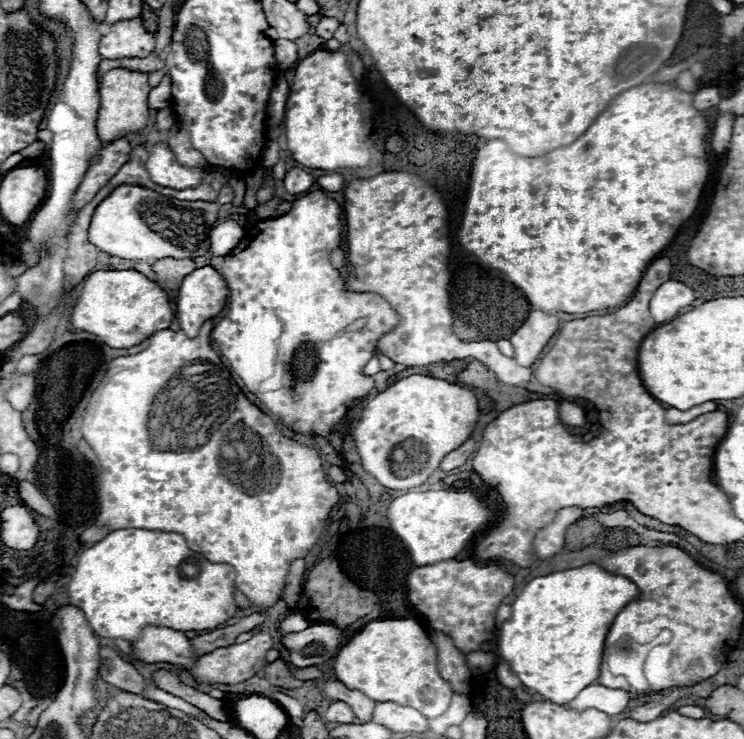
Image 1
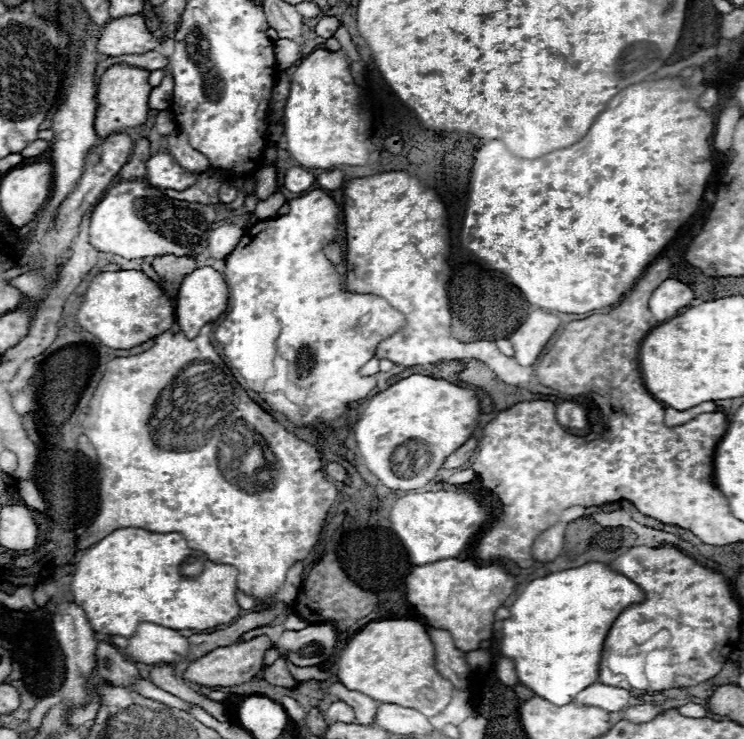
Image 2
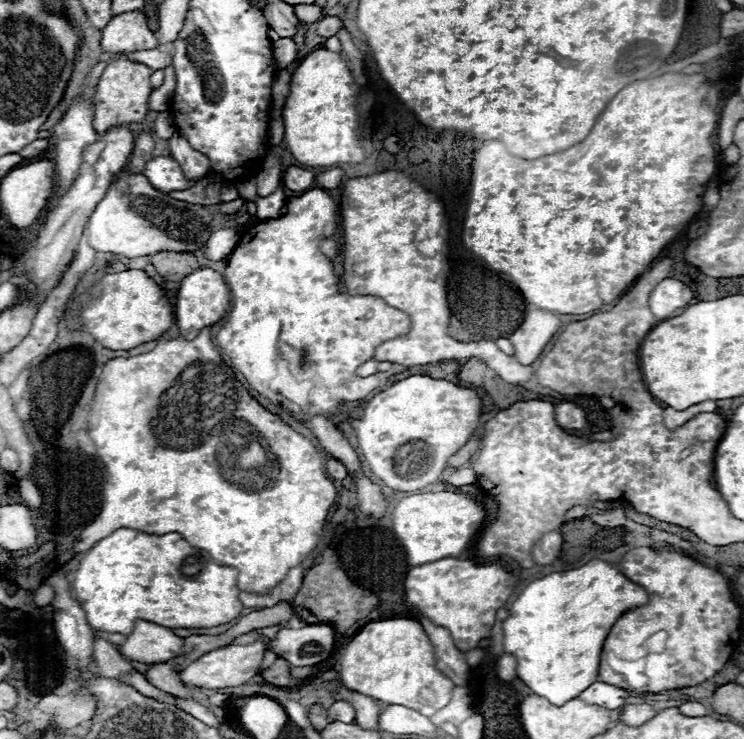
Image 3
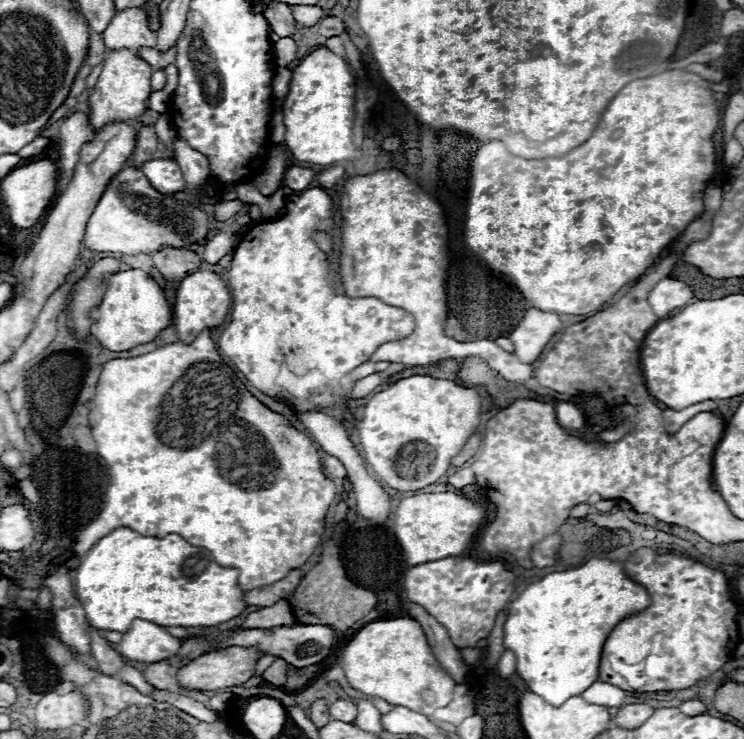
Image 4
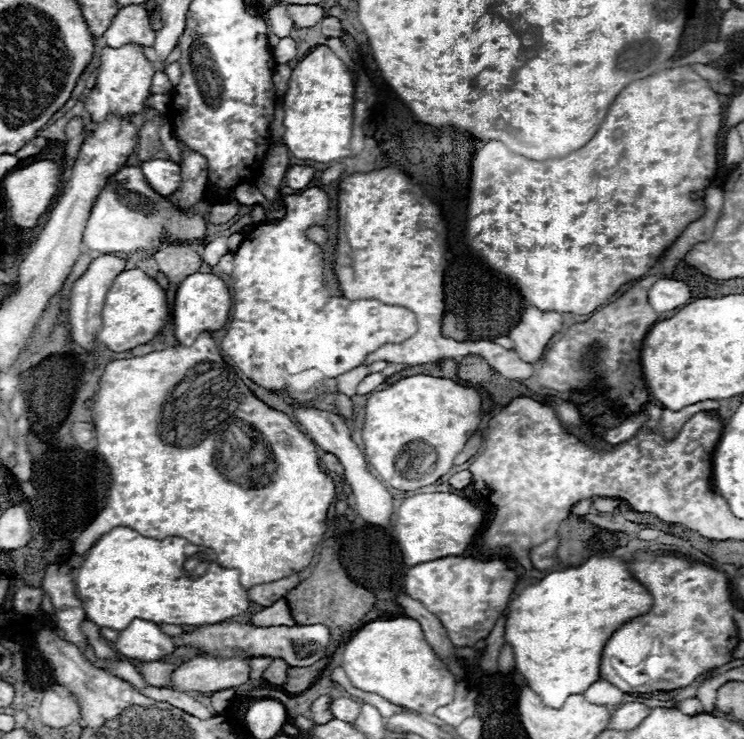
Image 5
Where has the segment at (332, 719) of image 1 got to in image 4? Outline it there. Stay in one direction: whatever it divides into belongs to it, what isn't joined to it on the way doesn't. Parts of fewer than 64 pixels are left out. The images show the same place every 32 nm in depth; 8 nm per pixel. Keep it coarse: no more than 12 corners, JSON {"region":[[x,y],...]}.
{"region":[[344,698],[328,708],[332,720],[354,722],[356,706]]}

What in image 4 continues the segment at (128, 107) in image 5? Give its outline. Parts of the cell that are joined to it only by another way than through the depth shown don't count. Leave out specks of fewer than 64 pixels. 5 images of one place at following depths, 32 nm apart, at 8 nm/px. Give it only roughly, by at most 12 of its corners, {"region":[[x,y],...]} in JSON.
{"region":[[104,50],[88,98],[96,130],[140,118],[154,70],[134,50]]}

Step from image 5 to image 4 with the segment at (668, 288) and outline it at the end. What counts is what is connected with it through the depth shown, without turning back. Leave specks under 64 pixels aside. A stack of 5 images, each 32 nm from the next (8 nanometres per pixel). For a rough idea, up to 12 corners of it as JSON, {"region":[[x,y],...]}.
{"region":[[664,278],[650,290],[650,308],[662,320],[694,298],[688,284]]}

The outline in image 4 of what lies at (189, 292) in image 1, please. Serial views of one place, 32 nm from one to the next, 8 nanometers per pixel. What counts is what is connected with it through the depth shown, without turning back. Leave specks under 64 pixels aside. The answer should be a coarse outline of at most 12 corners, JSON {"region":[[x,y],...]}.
{"region":[[198,270],[178,286],[174,324],[192,342],[220,326],[232,296],[220,274]]}

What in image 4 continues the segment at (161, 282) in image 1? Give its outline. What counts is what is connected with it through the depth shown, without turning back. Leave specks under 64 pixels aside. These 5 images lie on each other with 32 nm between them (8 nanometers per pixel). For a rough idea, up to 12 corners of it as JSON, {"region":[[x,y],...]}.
{"region":[[166,248],[152,254],[154,266],[170,286],[196,272],[192,250]]}

